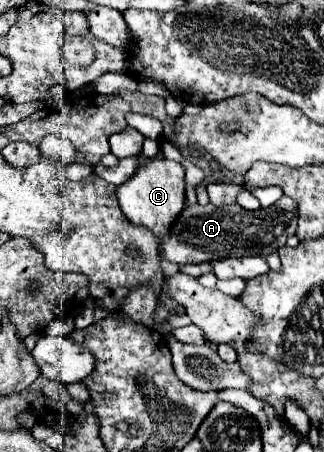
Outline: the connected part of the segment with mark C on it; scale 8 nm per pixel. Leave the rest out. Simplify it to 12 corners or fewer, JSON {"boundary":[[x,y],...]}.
{"boundary":[[138,155],[116,195],[162,237],[184,209],[184,167]]}

